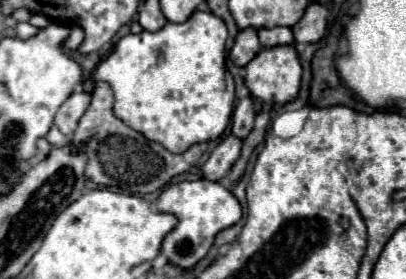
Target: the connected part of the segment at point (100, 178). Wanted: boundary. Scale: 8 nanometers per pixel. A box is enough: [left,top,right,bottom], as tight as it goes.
[73,81,201,195]

